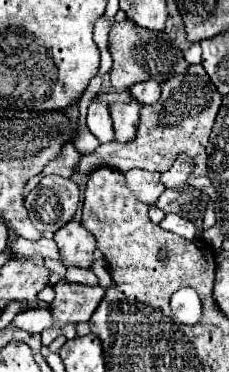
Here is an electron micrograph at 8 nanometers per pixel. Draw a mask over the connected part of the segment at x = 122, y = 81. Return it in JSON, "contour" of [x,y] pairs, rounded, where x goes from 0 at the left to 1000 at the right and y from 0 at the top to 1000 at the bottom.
{"contour":[[[559,51],[533,62],[507,62],[480,78],[480,142],[498,159],[498,175],[480,191],[480,223],[515,245],[568,239],[576,228],[594,228],[611,218],[646,218],[646,212],[716,223],[742,207],[812,196],[812,185],[821,185],[821,169],[812,169],[795,137],[751,116],[751,105],[716,83],[707,89],[638,83],[638,78],[603,73],[594,62],[568,62]]]}

